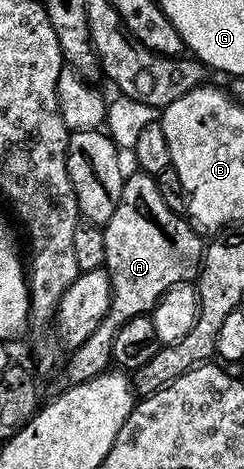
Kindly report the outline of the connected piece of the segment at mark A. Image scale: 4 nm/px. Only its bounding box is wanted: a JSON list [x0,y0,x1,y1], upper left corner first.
[67,173,205,383]

